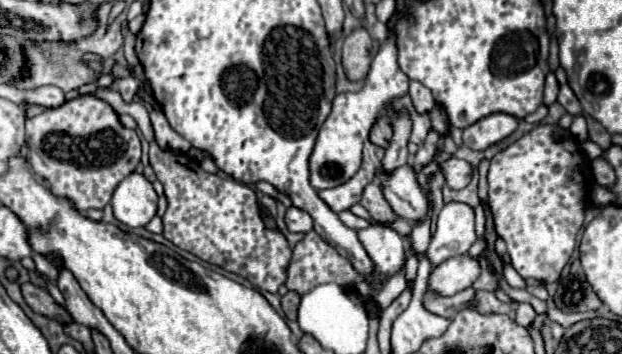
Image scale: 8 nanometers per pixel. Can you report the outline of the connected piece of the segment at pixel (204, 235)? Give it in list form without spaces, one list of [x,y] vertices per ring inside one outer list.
[[[97,88],[95,96],[109,102],[117,114],[133,116],[139,124],[139,130],[151,144],[151,166],[157,174],[157,180],[165,186],[165,196],[169,202],[167,212],[163,214],[163,236],[177,248],[187,250],[209,264],[239,274],[253,286],[275,294],[285,284],[285,274],[293,250],[281,230],[265,228],[253,189],[236,180],[225,180],[217,174],[207,174],[195,160],[187,160],[183,152],[161,150],[153,140],[149,112],[143,104],[123,102],[121,94],[109,88]]]

